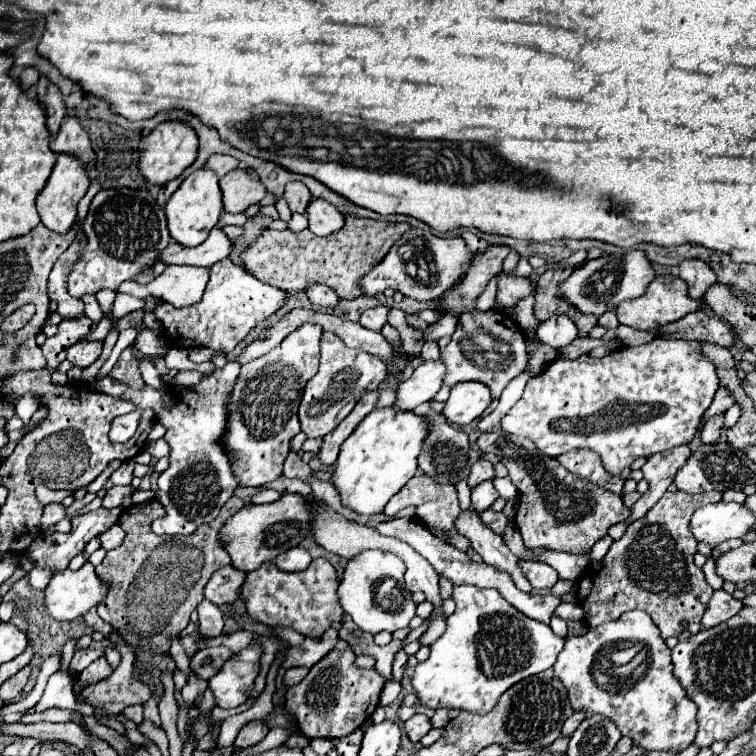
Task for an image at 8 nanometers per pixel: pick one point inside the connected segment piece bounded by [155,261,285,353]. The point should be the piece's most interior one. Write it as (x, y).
(234, 301)

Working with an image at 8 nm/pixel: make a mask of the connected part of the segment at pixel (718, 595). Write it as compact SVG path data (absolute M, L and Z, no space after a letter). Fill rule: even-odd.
M719 589L713 593L711 601L709 601L709 607L703 615L703 629L709 629L709 627L715 627L723 621L727 621L729 617L733 617L735 613L739 613L743 607L743 601L735 599L731 593L727 593L725 589Z

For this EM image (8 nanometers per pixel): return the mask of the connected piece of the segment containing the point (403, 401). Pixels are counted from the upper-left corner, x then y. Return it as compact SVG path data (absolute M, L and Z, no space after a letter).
M441 357L435 361L423 361L413 371L413 375L405 383L401 383L401 387L397 391L395 407L411 411L421 403L431 401L435 397L435 393L441 389L445 373L447 373L447 367Z

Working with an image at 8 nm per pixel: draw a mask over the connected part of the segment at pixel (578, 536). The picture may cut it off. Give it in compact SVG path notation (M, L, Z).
M501 429L481 433L477 445L483 453L495 453L499 461L509 469L509 479L519 489L519 509L515 515L515 527L519 529L525 547L547 547L567 553L585 553L593 543L607 535L607 529L619 521L625 521L631 511L623 505L621 495L605 491L589 481L583 481L559 465L557 459L543 457L535 445L519 445L517 437L503 433Z

